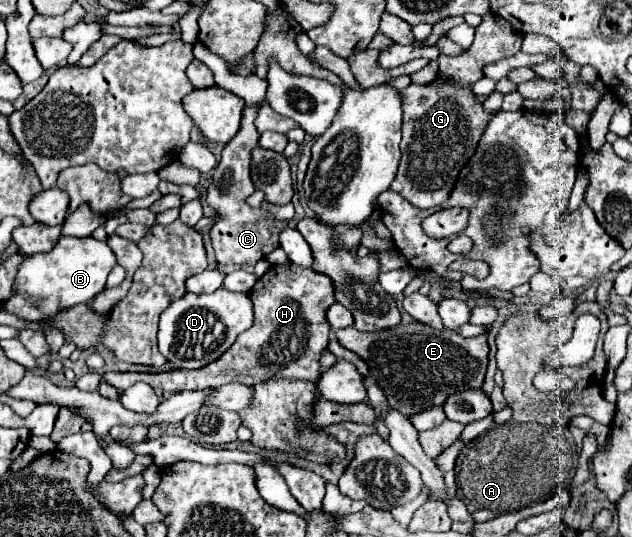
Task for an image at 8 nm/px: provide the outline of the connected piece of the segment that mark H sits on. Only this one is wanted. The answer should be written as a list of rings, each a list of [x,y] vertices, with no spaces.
[[[291,261],[283,265],[273,265],[267,269],[263,277],[257,279],[253,289],[249,291],[251,301],[255,305],[255,323],[249,331],[241,333],[237,341],[221,355],[217,361],[203,369],[187,371],[175,369],[169,373],[105,373],[103,379],[125,391],[135,383],[143,381],[153,389],[163,391],[193,391],[193,389],[209,389],[221,387],[225,383],[245,383],[257,385],[269,379],[307,379],[317,383],[321,375],[319,357],[329,341],[329,323],[325,319],[325,311],[335,303],[333,283],[327,275],[315,273],[313,269],[305,269],[301,265],[293,265]]]

